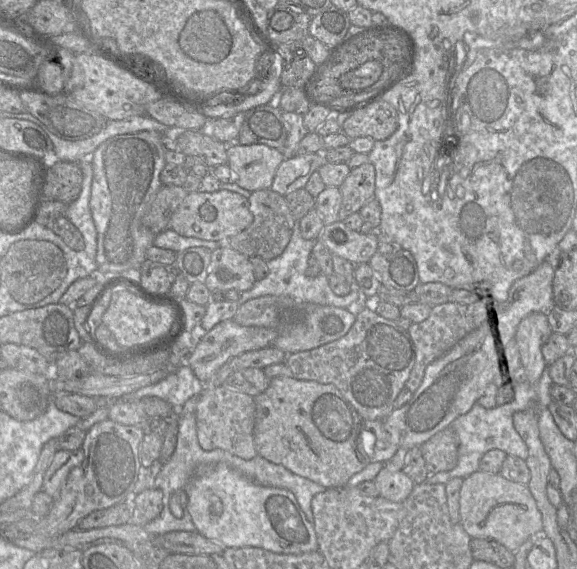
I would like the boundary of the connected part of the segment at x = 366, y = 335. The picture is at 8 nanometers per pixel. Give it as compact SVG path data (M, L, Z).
M361 294L361 304L354 307L356 317L350 330L340 339L323 344L312 350L288 354L285 363L298 380L334 384L354 406L363 421L384 420L395 408L394 401L406 387L415 363L415 347L407 330L399 327L394 320L388 320L376 313L371 300Z

